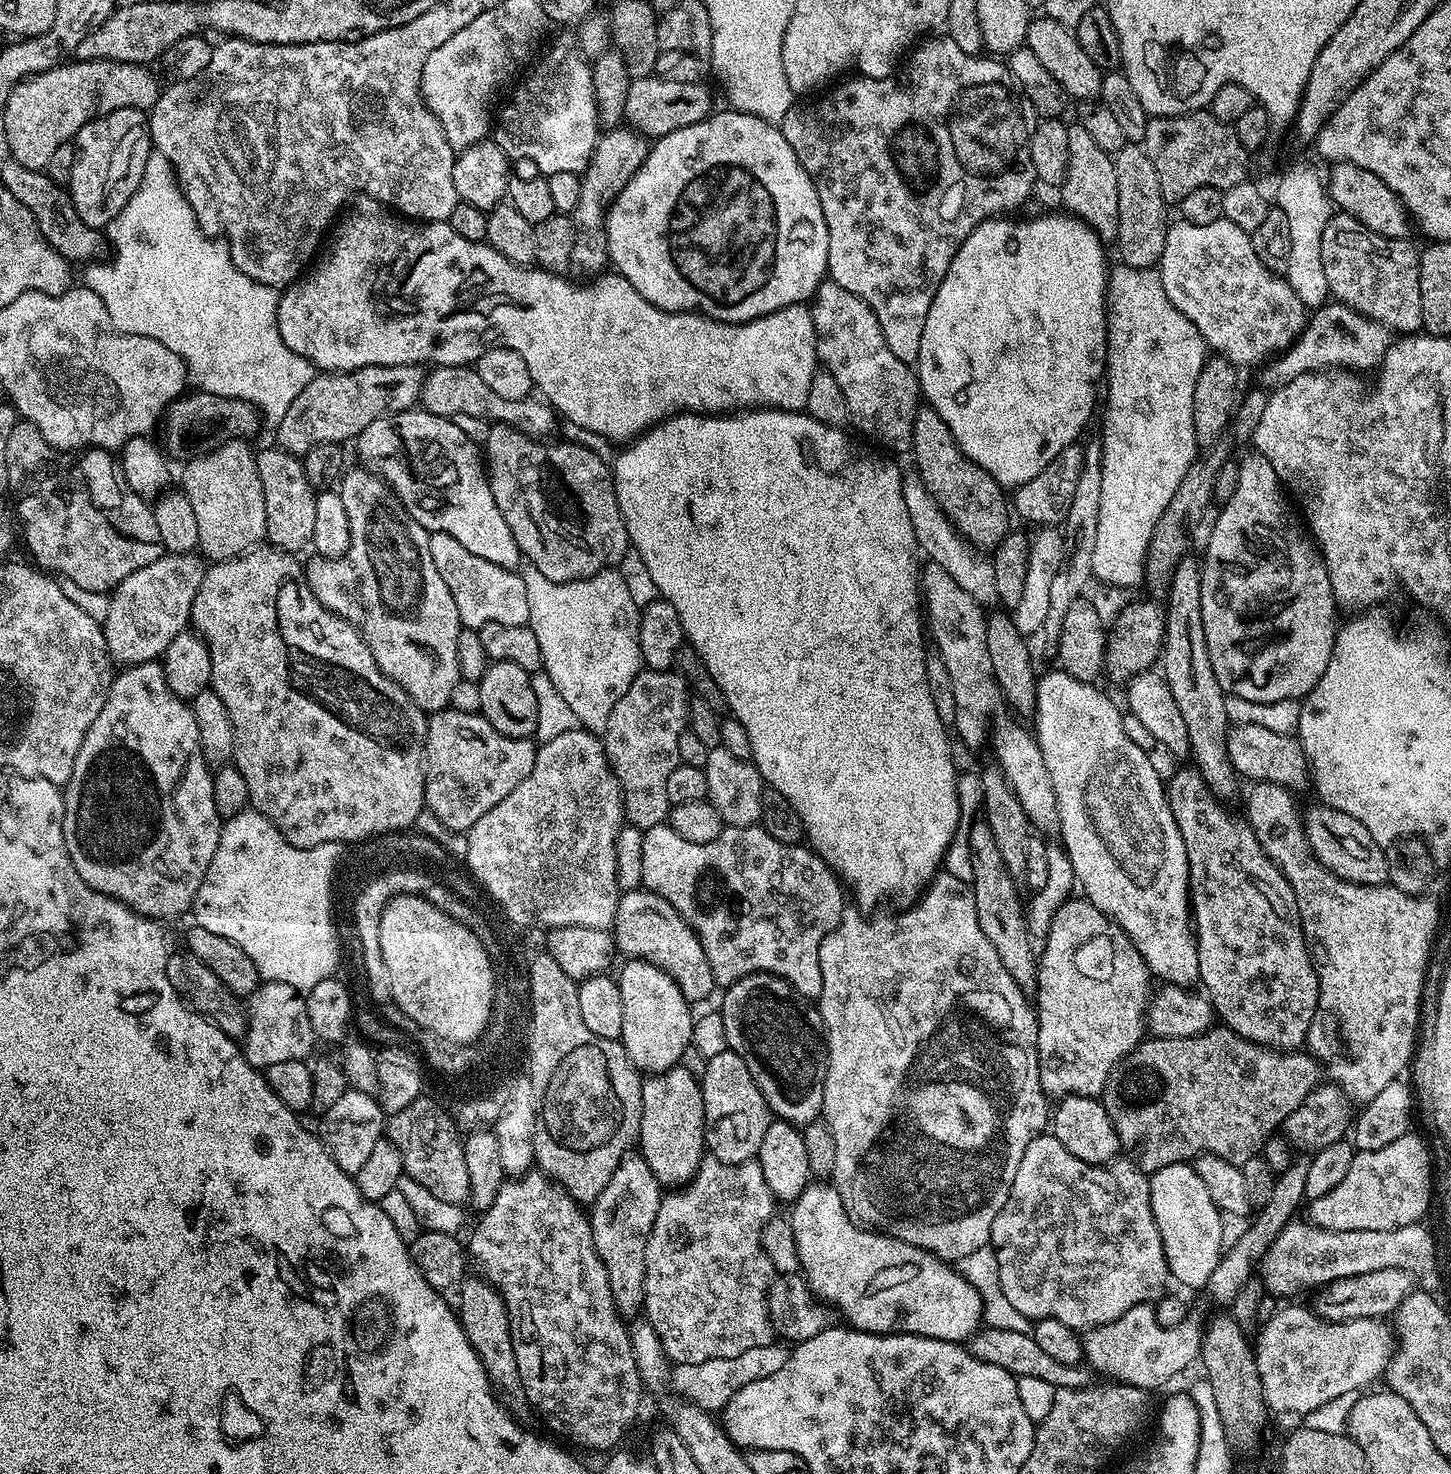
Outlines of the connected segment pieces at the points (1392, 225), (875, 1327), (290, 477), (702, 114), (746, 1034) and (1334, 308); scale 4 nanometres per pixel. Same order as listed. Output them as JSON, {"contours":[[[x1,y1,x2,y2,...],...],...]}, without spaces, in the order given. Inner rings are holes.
{"contours":[[[1345,160,1333,163,1329,168,1332,169,1326,172,1328,197,1331,198,1333,205,1339,211,1350,214,1358,222,1362,222,1362,226,1366,226,1366,230,1374,230,1374,234,1382,234,1386,238,1394,238,1395,240,1409,239,1408,224,1410,228,1410,217,1408,209,1394,194,1394,190,1390,190,1390,186,1386,186,1386,182,1382,182,1382,178,1378,178,1378,174,1370,174,1370,170,1362,170,1362,166,1354,166]],[[809,1183,791,1208,790,1223,798,1246,802,1275,808,1281,813,1297,825,1305,833,1304,851,1327,883,1336,889,1332,909,1332,953,1342,967,1342,980,1331,984,1303,978,1290,966,1282,963,1274,957,1272,949,1261,940,1260,918,1246,910,1246,910,1242,859,1228,846,1214,842,1198,831,1183]],[[279,446,259,449,256,452,258,478,262,478,262,495,266,497,267,543,284,552,299,553,299,548,308,548,314,534,314,502,317,489,306,482,306,470,299,455,285,452]],[[656,74,638,76,630,82,624,110,627,127,636,129,643,136,659,138,674,130,694,126,694,122,702,122,713,111,712,92,704,82,696,78,659,80,658,77]],[[768,972,743,976,736,984,723,989,724,1001,718,1005,722,1026,726,1026,726,1042,731,1052,738,1054,766,1098,769,1113,797,1126,819,1121,822,1116,822,1094,828,1069,828,1041,824,1035,824,1019,813,1001,798,994,781,978]],[[1329,302,1311,313,1306,324,1306,338,1301,338,1291,348,1282,352,1267,365,1259,383,1264,386,1283,386,1307,372,1321,370,1360,370,1356,368,1379,369,1390,343,1389,329,1378,322,1358,314,1352,308,1339,302]]]}

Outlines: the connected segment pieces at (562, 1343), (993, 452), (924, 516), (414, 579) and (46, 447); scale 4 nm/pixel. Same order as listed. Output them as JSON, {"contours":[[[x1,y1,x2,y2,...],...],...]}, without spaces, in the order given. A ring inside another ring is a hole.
{"contours":[[[529,1170,523,1175,505,1179,494,1202,490,1202,490,1206,483,1209,479,1216,480,1221,477,1222,472,1237,466,1240,466,1252,471,1263,472,1260,476,1263,475,1271,488,1283,494,1285,506,1302,514,1342,514,1358,518,1358,518,1378,522,1382,529,1405,558,1435,565,1436,566,1439,573,1440,574,1443,581,1444,582,1447,589,1448,592,1452,611,1453,619,1445,616,1443,631,1430,632,1423,635,1422,636,1415,640,1412,642,1381,638,1366,634,1362,629,1325,625,1323,620,1311,616,1309,614,1294,610,1294,610,1278,606,1278,606,1266,602,1266,602,1258,594,1246,591,1219,586,1215,585,1209,576,1203,576,1200,561,1184,556,1183,539,1170]],[[1040,216,1036,224,1000,224,1004,222,985,222,966,238,950,262,946,278,934,302,930,304,930,314,926,314,926,326,922,330,922,346,918,349,918,358,914,371,923,399,927,407,938,410,938,418,950,426,950,434,958,446,986,474,990,474,1005,490,1015,490,1034,478,1037,472,1046,470,1046,466,1070,442,1079,441,1080,431,1088,424,1092,411,1096,408,1096,387,1101,387,1106,376,1108,363,1108,313,1106,311,1106,292,1110,264,1104,261,1105,241,1092,228,1085,228,1075,216]],[[914,470,903,475,902,496,905,499,907,514,910,517,910,524,914,529,916,545,919,551,923,555,925,553,928,556,926,558,931,563,943,568,946,574,948,574,950,578,953,578,954,582,958,583,958,586,961,586,962,590,964,590,966,594,970,594,981,606,988,608,995,605,998,602,998,598,995,589,995,573,991,559,988,559,981,551,973,548,972,545,956,531,956,528,949,522,948,516,941,510,936,501,934,501,933,496,926,490,925,483,922,482,920,476,917,475]],[[363,466,355,467,349,467,338,481,342,506,346,506,346,518,350,518,350,550,333,560,313,555,312,561,304,564,308,585,326,610,358,629,382,674,402,686,426,714,443,712,449,707,451,694,461,680,458,640,462,625,458,606,454,606,454,594,450,594,450,586,442,582,442,574,438,574,438,566,434,566,434,558,430,558,430,533,414,522,406,506,402,506,381,476]],[[20,418,7,439,6,474,6,488,12,491,14,512,19,527,20,524,24,527,28,552,45,573,74,582,85,590,108,594,123,580,130,578,134,570,142,570,142,566,150,566,150,562,158,562,158,558,165,555,164,544,158,534,158,522,154,522,149,501,134,494,134,490,122,487,122,476,111,451,91,447,62,452,42,438,38,426]]]}

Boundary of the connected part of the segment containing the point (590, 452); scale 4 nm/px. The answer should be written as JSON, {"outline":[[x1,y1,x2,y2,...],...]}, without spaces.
{"outline":[[493,423,489,430,489,437,482,443,482,455,486,461,486,471,490,490,494,494,494,502,498,510,502,510,502,518,506,518,506,526,510,526,510,534,514,534,514,542,518,542,521,557,531,567,537,568,546,578,550,578,559,584,565,584,571,580,585,580,596,572,602,572,616,566,616,563,630,552,630,541,628,531,622,518,622,510,618,506,616,497,616,487,612,481,612,470,609,461,604,461,592,448,587,448,584,444,544,444,543,439,535,436,527,436,524,432,519,432,517,428,510,427,509,424]]}

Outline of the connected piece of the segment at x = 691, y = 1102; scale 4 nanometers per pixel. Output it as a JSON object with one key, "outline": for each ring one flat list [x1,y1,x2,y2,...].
{"outline":[[683,1066,653,1073,641,1081,642,1125,638,1150,666,1188,683,1187,696,1176,705,1154,705,1102,699,1079]]}

